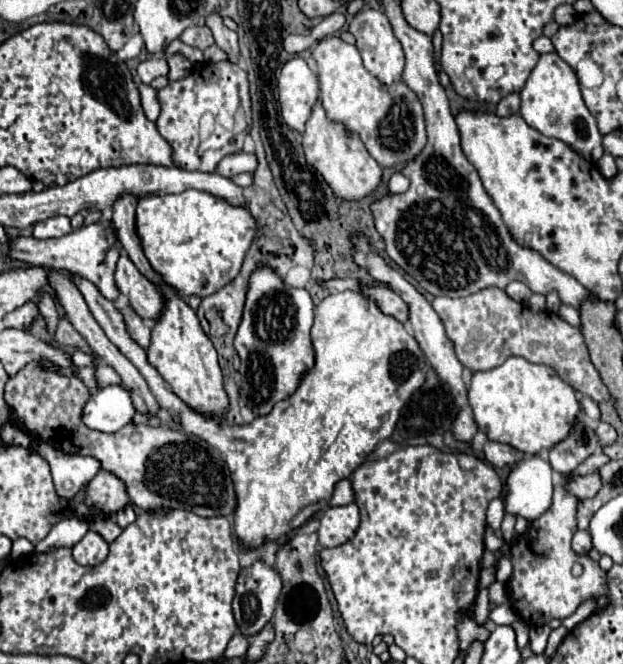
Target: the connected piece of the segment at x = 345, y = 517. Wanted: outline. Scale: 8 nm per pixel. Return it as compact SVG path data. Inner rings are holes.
M356 504L336 506L322 512L320 528L318 528L318 542L324 548L340 546L354 538L360 524L360 512Z

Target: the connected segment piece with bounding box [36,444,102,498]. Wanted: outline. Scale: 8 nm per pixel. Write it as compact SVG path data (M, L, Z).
M40 444L36 450L50 462L56 492L62 498L72 498L102 468L100 462L92 456L70 456L50 444Z

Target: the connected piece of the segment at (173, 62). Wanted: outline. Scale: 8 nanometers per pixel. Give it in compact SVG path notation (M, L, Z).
M182 54L170 56L170 58L168 58L168 66L170 66L170 72L168 72L168 78L170 78L170 80L184 78L184 76L190 72L190 68L192 68L192 64L190 64Z

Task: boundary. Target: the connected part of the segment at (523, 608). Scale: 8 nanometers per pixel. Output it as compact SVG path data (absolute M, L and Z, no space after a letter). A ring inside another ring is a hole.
M554 486L552 506L540 518L528 522L526 534L518 536L518 540L510 546L512 576L508 580L508 590L512 606L528 626L548 624L554 618L564 620L566 616L574 614L582 600L606 594L606 582L602 582L604 570L600 570L598 562L594 562L590 556L578 556L570 548L572 536L578 530L576 504L578 498L566 494L562 486ZM576 562L582 564L582 576L572 574L572 566Z

